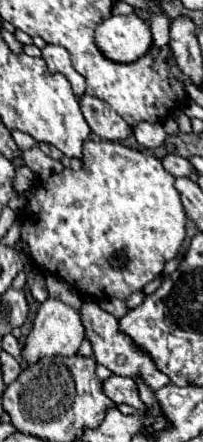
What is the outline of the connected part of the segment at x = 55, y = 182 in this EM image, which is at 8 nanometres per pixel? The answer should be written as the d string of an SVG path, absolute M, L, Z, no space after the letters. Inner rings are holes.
M88 140L78 172L64 168L62 174L34 182L34 198L22 214L22 240L28 244L30 256L38 266L60 276L82 298L126 300L164 270L164 264L178 254L186 238L186 210L174 180L156 156L142 154L118 142Z

